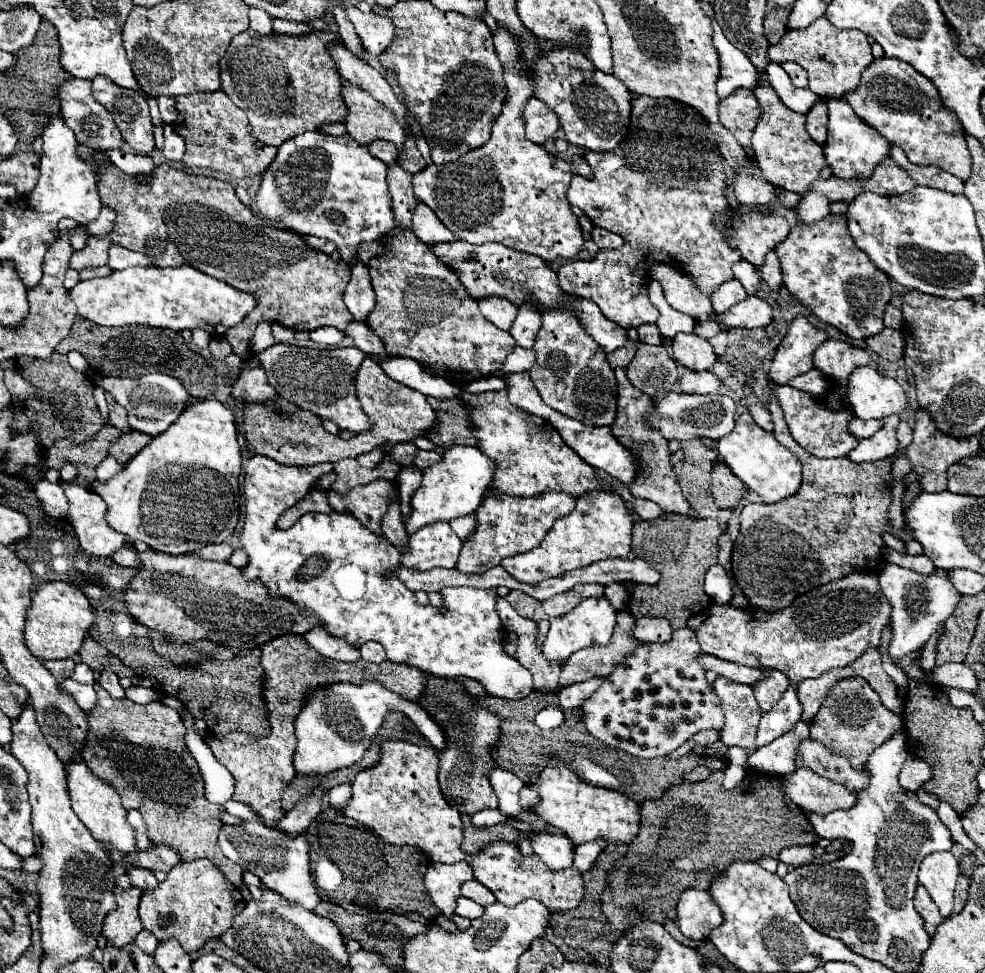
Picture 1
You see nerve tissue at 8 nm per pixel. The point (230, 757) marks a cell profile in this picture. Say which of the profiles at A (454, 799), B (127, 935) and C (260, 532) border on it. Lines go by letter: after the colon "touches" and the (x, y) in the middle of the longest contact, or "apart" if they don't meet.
A: touches (425, 688)
B: apart
C: touches (409, 666)

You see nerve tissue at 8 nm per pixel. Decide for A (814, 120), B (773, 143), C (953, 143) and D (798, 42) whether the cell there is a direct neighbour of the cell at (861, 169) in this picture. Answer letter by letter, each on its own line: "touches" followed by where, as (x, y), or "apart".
A: touches (828, 123)
B: touches (824, 155)
C: touches (867, 122)
D: touches (835, 99)

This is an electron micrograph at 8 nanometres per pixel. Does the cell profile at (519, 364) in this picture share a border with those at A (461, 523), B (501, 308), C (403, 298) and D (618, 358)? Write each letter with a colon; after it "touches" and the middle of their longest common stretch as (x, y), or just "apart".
A: apart
B: apart
C: touches (507, 357)
D: apart

